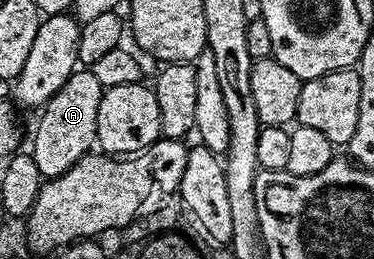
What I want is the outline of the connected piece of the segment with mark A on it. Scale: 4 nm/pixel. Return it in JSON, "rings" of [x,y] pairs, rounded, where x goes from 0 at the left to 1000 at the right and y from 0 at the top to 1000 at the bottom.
{"rings":[[[203,270],[110,421],[112,452],[104,456],[102,498],[91,510],[86,571],[110,683],[142,687],[171,672],[217,602],[233,598],[254,568],[262,517],[257,440],[267,425],[275,351],[267,317],[257,317],[249,274]]]}

